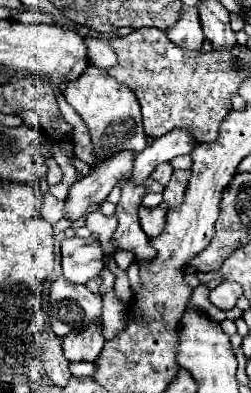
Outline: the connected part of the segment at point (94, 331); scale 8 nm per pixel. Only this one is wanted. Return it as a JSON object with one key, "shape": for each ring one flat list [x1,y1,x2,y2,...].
{"shape":[[93,322,91,326,87,326,87,330,65,336,63,354,69,362,95,362,95,358,101,354,103,342,103,326,99,322]]}

